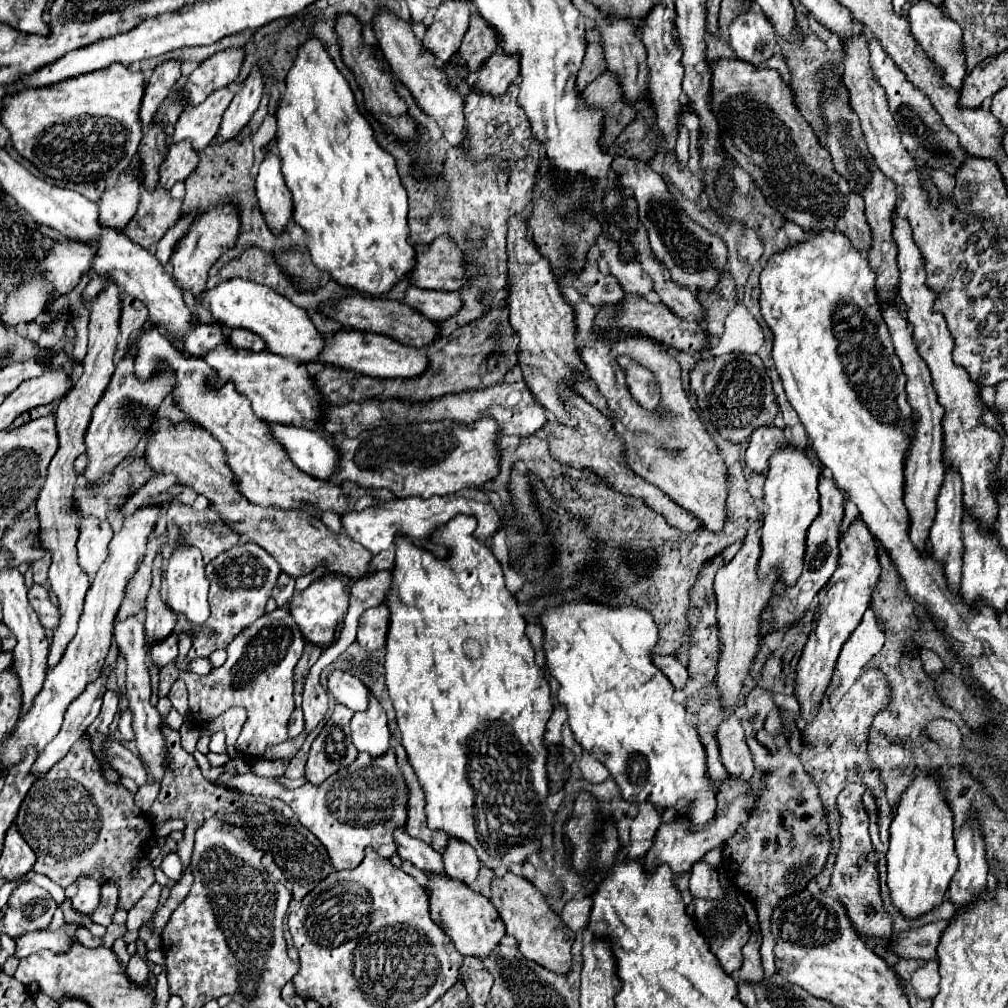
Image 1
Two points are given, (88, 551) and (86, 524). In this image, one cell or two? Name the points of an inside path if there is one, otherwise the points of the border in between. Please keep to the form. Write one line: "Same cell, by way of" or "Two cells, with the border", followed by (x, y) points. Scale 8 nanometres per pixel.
Same cell, by way of (84, 537)

